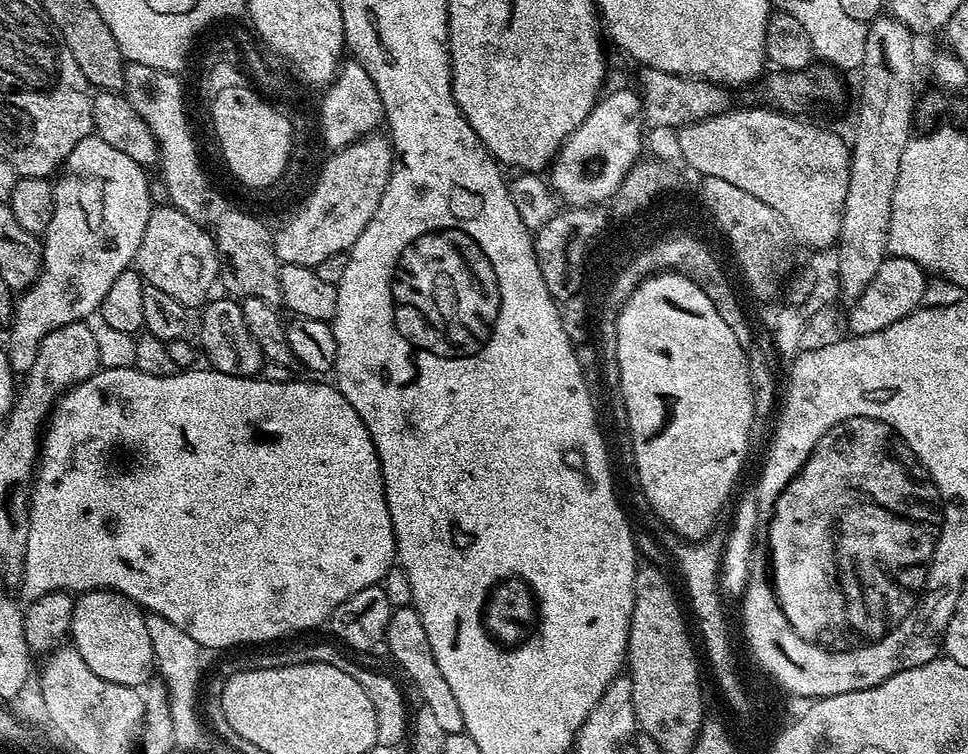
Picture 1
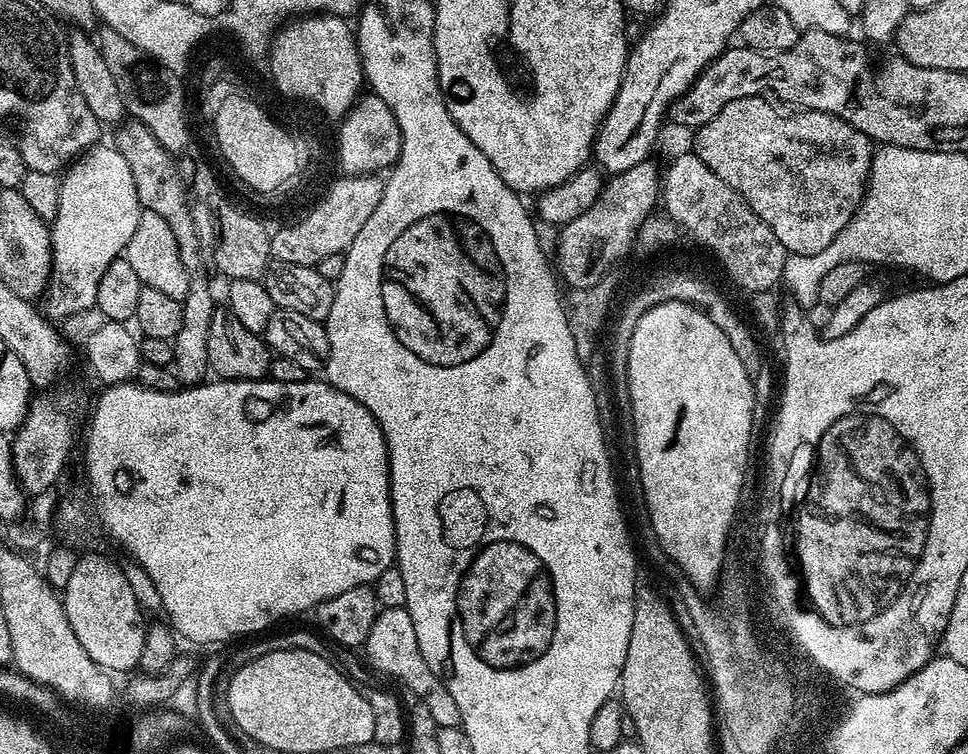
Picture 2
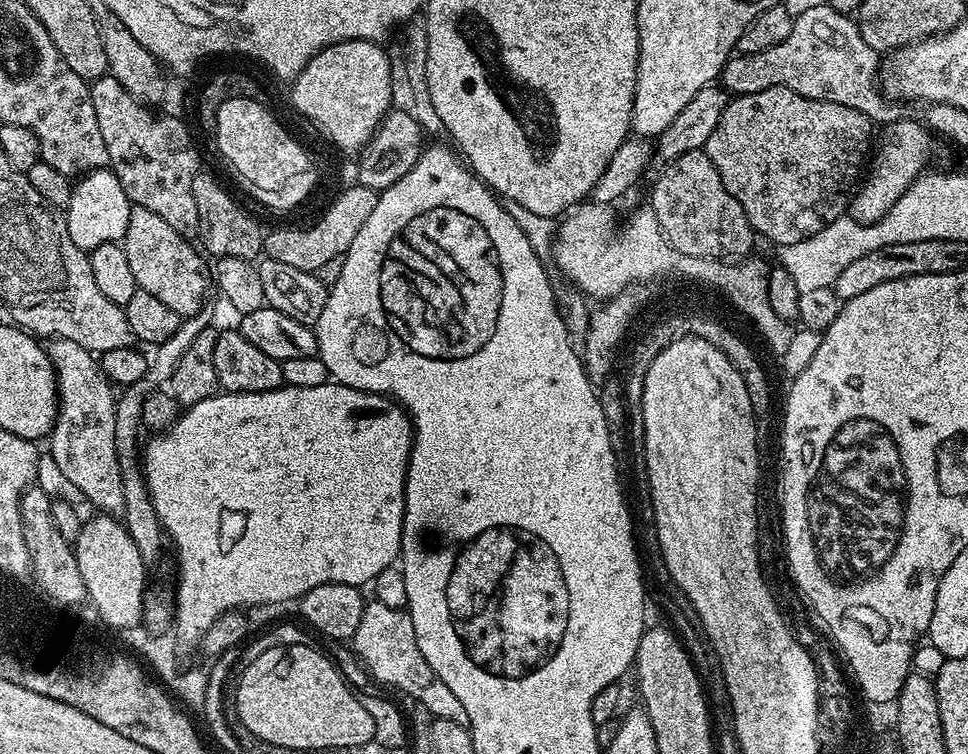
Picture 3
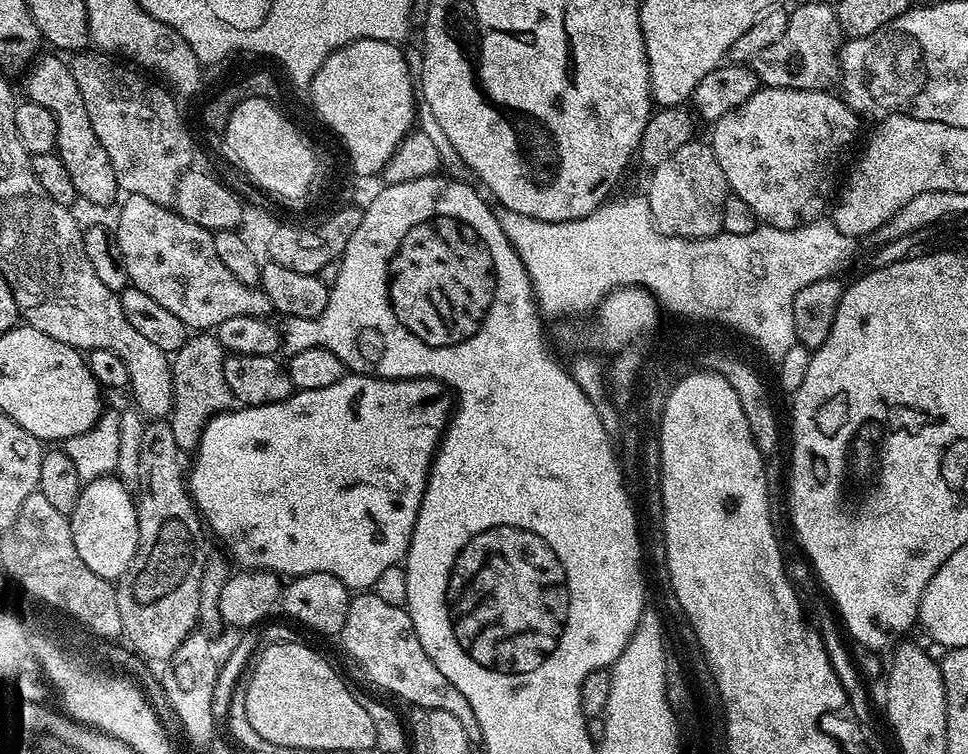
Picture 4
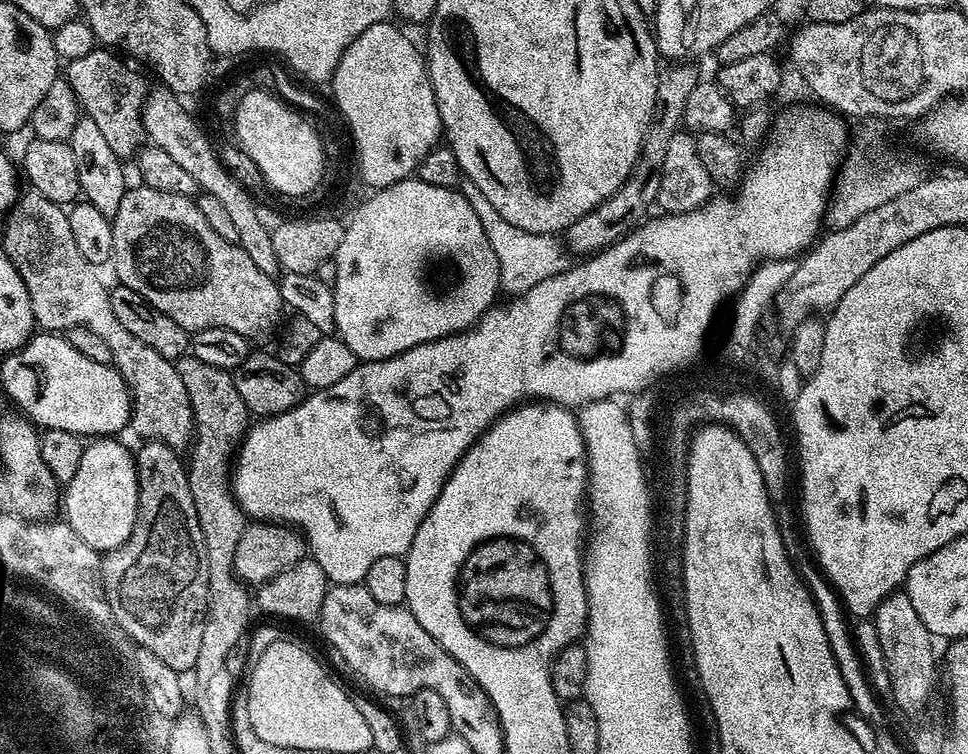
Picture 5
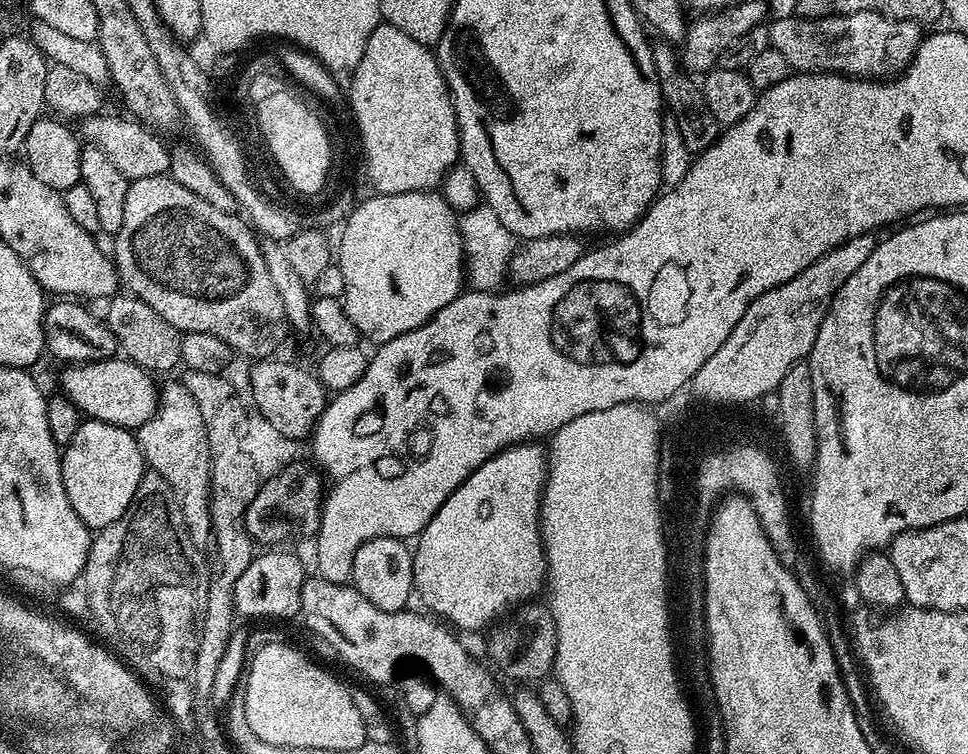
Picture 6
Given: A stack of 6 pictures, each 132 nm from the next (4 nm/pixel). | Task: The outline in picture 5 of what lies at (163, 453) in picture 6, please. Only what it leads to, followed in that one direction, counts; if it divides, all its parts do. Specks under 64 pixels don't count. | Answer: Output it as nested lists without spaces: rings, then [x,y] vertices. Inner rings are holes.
[[[31,190],[25,192],[25,196],[23,193],[7,213],[8,225],[4,228],[2,246],[10,262],[14,262],[22,282],[26,282],[26,294],[30,294],[33,321],[41,329],[53,334],[67,333],[70,328],[94,330],[94,334],[98,334],[98,338],[106,342],[112,355],[112,364],[120,371],[131,391],[131,431],[136,431],[141,441],[161,440],[163,444],[169,444],[174,449],[185,449],[193,439],[195,424],[192,403],[175,363],[162,358],[158,350],[150,350],[150,346],[146,346],[142,338],[134,338],[134,334],[130,334],[130,330],[126,330],[126,326],[122,326],[122,322],[114,318],[114,306],[110,306],[108,297],[109,289],[104,288],[103,282],[100,281],[100,276],[96,273],[99,271],[93,264],[86,262],[86,258],[82,258],[82,254],[78,251],[74,234],[70,231],[67,211],[61,205],[50,202],[50,198],[42,198],[42,194]]]

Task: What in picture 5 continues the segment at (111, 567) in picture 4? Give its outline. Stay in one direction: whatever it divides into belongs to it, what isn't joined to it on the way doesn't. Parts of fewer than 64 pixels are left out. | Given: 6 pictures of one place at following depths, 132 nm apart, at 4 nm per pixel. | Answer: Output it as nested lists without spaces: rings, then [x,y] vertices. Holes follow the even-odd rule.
[[[92,438],[84,445],[82,460],[78,465],[74,478],[70,478],[62,492],[62,513],[63,519],[90,546],[95,552],[101,554],[114,550],[130,538],[130,530],[134,530],[138,502],[138,474],[136,473],[136,457],[133,449],[119,444],[116,438]]]

